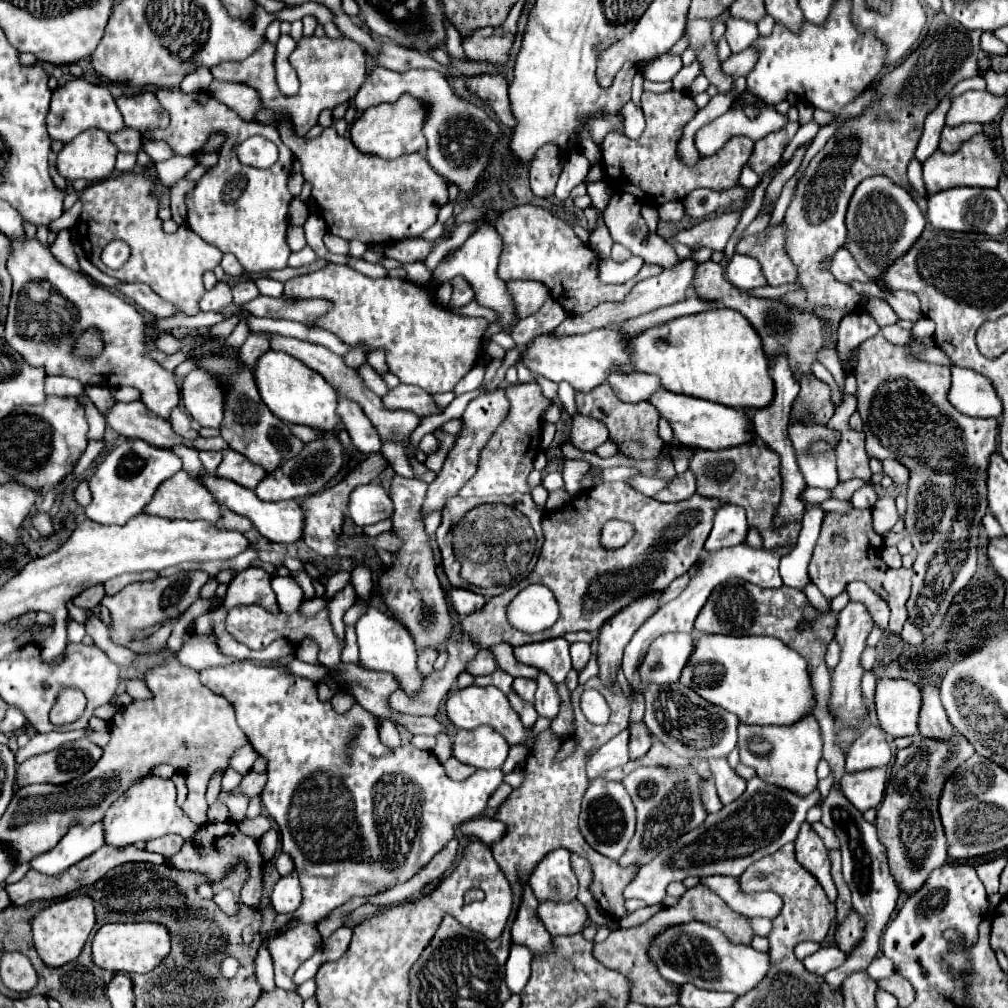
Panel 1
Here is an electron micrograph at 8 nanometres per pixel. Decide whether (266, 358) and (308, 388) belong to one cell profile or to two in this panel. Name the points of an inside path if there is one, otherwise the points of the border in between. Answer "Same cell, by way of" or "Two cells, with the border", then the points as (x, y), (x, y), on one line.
Same cell, by way of (286, 375)

